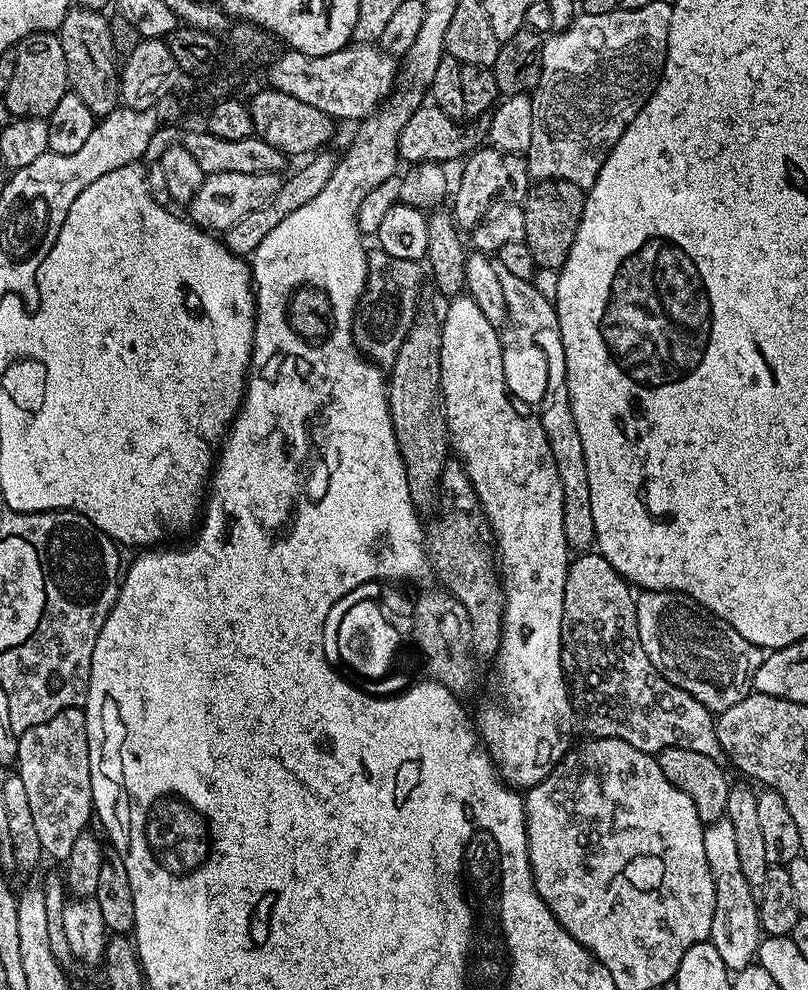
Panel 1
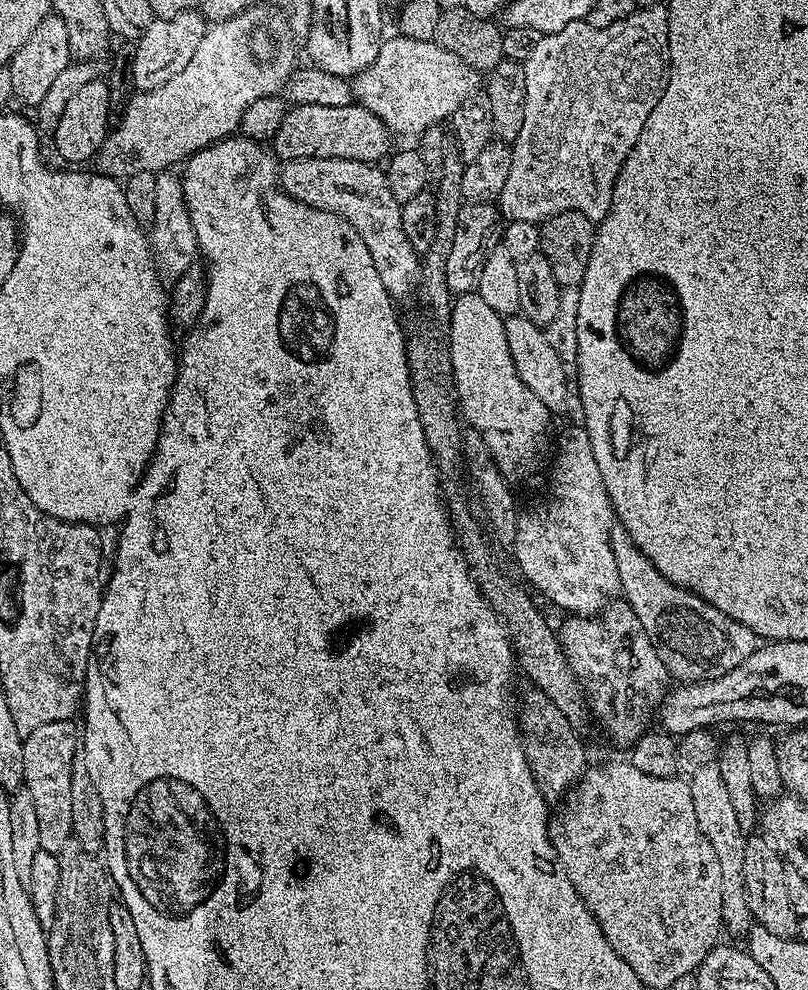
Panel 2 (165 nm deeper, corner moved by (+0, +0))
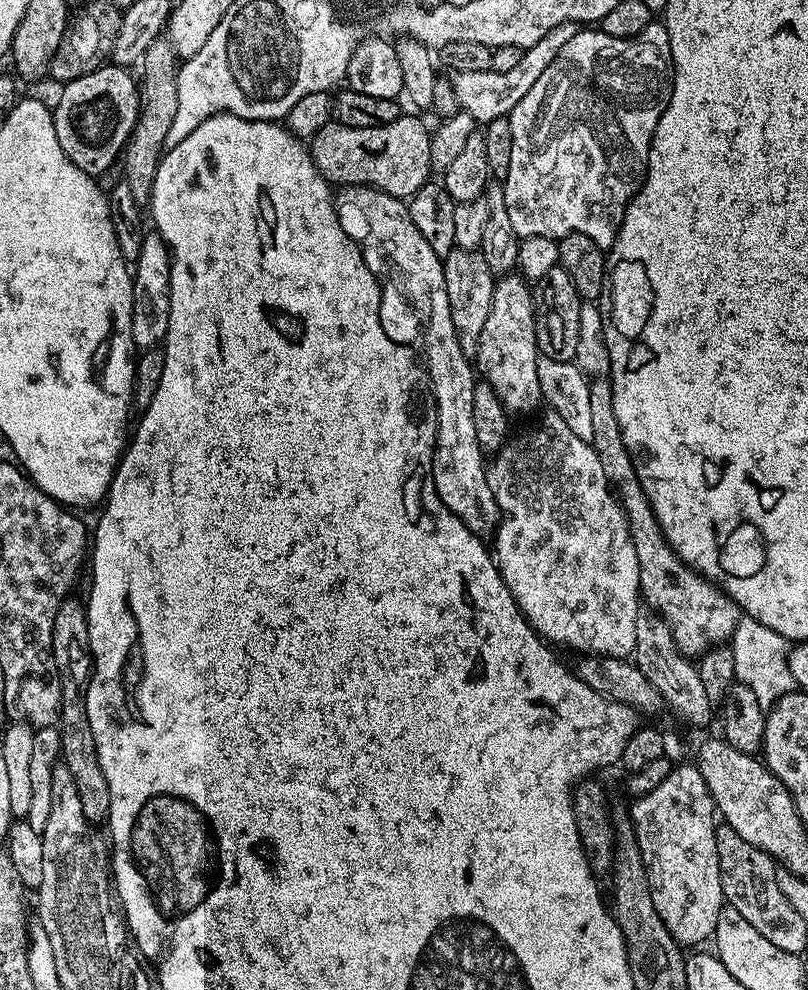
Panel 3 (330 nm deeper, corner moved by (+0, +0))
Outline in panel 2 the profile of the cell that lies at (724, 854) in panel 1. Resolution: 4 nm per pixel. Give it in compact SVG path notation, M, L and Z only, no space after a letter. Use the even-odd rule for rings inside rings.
M715 763L706 764L695 769L690 776L690 794L694 798L694 812L698 814L698 824L702 834L714 846L714 854L718 854L718 862L722 865L722 918L723 927L732 936L743 937L752 928L754 921L748 905L748 895L744 885L744 841L746 833L738 826L738 814L734 814L734 805L730 802L730 794L726 791L726 782L722 782L722 774Z

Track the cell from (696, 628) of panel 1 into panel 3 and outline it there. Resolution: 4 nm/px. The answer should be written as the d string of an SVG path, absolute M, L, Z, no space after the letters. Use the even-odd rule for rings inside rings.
M593 379L588 389L590 418L594 429L590 443L598 454L598 462L602 462L602 470L606 470L606 478L628 519L634 554L638 554L640 594L643 603L670 626L674 642L683 656L699 658L711 648L727 645L742 619L740 607L728 597L728 593L719 584L701 576L686 562L682 562L682 558L678 558L678 554L674 554L674 550L666 542L652 504L642 490L642 482L638 482L634 462L626 450L626 442L622 442L622 430L618 430L618 418L614 418L611 379Z

